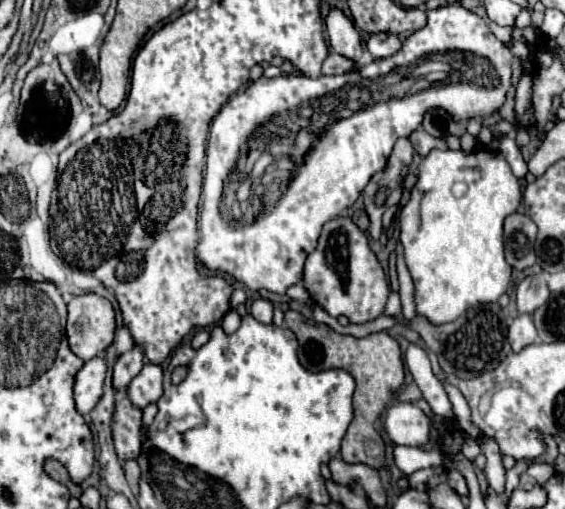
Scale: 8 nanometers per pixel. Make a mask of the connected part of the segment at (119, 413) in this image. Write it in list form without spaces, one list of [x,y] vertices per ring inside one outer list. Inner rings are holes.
[[[121,399],[115,407],[113,421],[113,441],[119,459],[137,459],[141,453],[141,411],[129,399]]]

